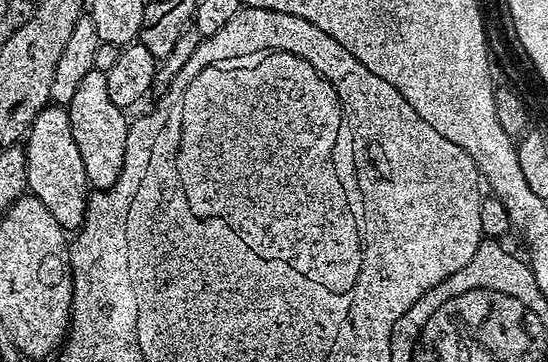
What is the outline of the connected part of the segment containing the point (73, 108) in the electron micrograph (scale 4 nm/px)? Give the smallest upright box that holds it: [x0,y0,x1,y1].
[66,69,130,191]

